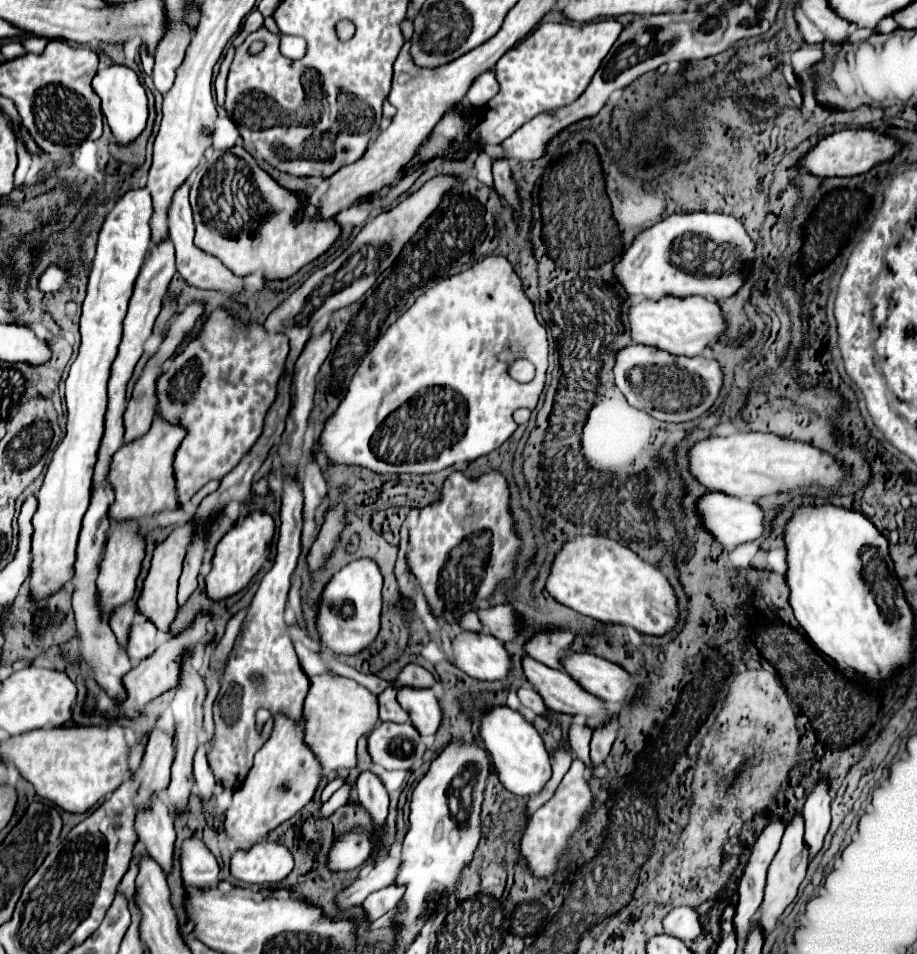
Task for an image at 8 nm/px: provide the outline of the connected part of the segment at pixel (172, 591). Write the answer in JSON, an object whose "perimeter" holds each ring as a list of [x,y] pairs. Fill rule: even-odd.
{"perimeter":[[[188,523],[184,527],[176,527],[170,533],[170,537],[156,547],[154,557],[152,557],[152,567],[148,571],[142,595],[138,599],[138,611],[146,619],[150,619],[162,633],[166,633],[168,638],[172,637],[170,623],[176,617],[176,609],[178,609],[178,603],[176,603],[178,577],[182,573],[182,561],[184,561],[184,555],[186,555],[186,547],[190,545],[190,539],[192,539],[192,525]]]}

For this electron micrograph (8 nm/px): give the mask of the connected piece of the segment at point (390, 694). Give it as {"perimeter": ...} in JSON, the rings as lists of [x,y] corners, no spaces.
{"perimeter":[[[386,687],[378,695],[378,715],[382,721],[394,721],[394,723],[406,723],[408,715],[402,713],[398,701],[396,701],[396,689]]]}

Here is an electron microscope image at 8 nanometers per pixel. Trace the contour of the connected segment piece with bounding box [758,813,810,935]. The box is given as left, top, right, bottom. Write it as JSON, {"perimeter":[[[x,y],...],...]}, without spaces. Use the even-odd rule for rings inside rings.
{"perimeter":[[[794,813],[794,817],[786,825],[780,849],[778,849],[778,853],[774,855],[774,859],[768,867],[768,885],[764,889],[764,901],[762,901],[762,907],[758,911],[758,921],[760,921],[760,925],[764,925],[766,935],[774,929],[780,913],[794,901],[798,887],[800,887],[802,879],[806,877],[808,859],[810,859],[810,849],[804,841],[804,817],[800,813]]]}

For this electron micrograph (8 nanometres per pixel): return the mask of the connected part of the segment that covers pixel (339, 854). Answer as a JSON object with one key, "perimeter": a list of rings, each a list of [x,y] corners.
{"perimeter":[[[358,827],[346,835],[342,835],[330,849],[328,867],[332,871],[348,871],[362,865],[374,851],[370,831]]]}

